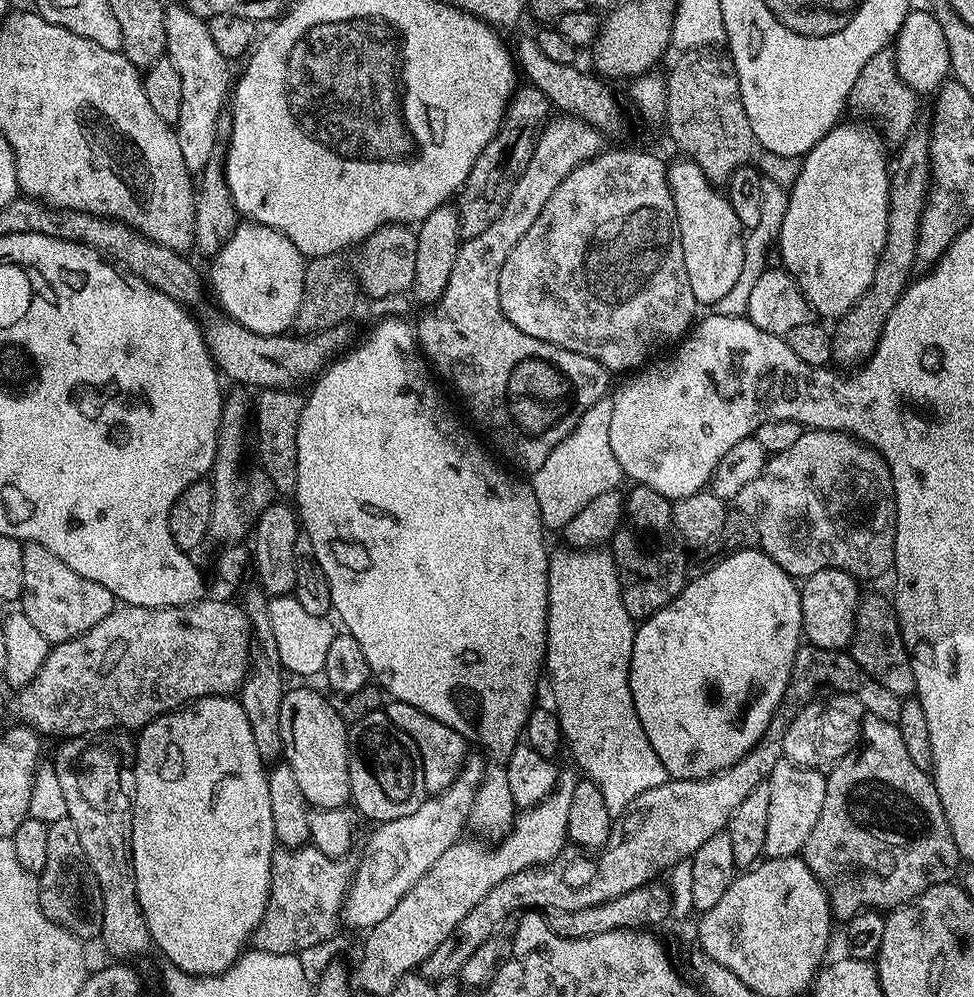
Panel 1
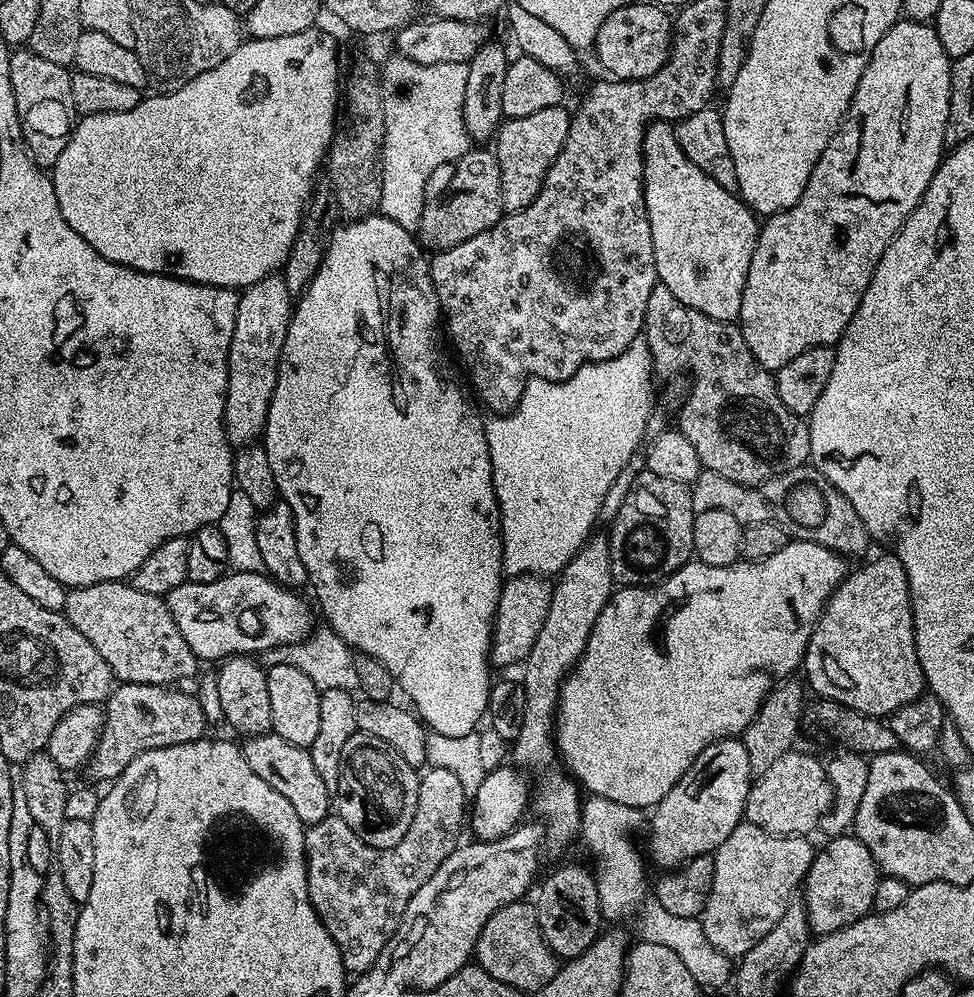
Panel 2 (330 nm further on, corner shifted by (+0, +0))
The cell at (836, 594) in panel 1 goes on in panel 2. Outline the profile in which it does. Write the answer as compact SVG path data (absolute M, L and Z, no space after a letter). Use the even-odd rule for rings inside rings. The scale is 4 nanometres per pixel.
M883 554L877 560L872 560L869 564L864 564L860 569L849 571L843 582L837 586L832 592L832 597L824 605L824 611L820 613L818 622L814 626L814 630L808 639L808 651L804 654L802 661L802 672L808 675L806 684L809 689L812 688L817 693L817 697L825 700L833 700L843 706L843 708L853 708L867 716L877 718L887 718L891 716L894 710L898 710L902 706L906 706L910 702L914 702L918 697L925 695L926 678L922 674L922 666L918 662L918 654L916 653L916 643L914 642L914 622L912 621L912 599L908 593L908 579L906 578L906 570L902 566L902 562L895 554Z

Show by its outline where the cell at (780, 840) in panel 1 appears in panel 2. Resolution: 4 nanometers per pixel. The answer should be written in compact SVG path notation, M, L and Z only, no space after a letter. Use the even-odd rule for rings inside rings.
M741 822L718 846L714 862L714 882L712 892L702 913L702 923L706 938L722 954L739 958L750 950L770 930L774 922L786 914L786 906L793 903L795 894L804 883L812 865L814 847L807 835L775 836L758 826Z

